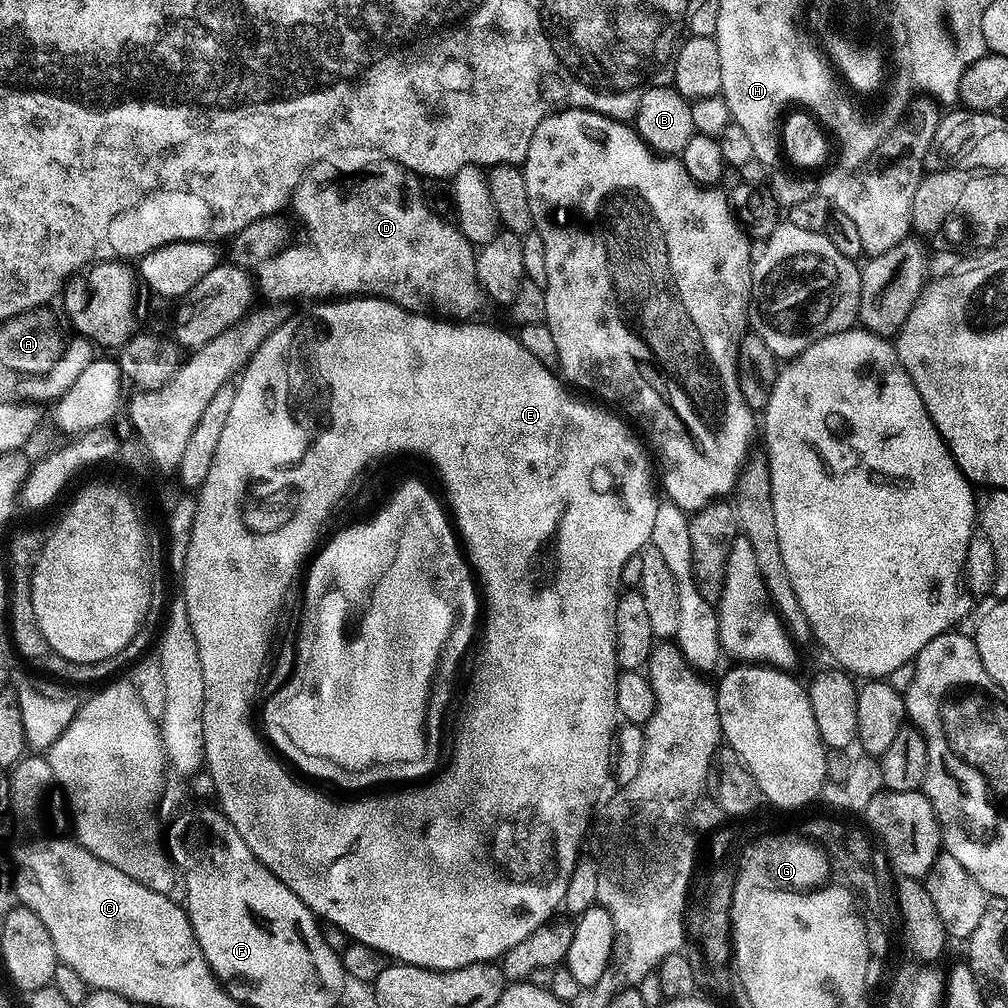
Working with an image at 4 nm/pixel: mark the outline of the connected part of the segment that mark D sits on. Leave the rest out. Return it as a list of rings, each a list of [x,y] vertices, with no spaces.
[[[377,159],[377,164],[368,164],[365,168],[357,170],[353,176],[348,176],[345,180],[331,180],[332,172],[328,168],[313,166],[308,169],[307,176],[300,180],[299,186],[292,193],[290,201],[290,212],[300,219],[300,224],[304,227],[304,232],[308,235],[308,244],[312,248],[307,248],[304,244],[292,244],[281,247],[277,256],[269,258],[265,264],[261,264],[258,269],[258,292],[265,296],[268,302],[289,302],[288,300],[308,300],[307,302],[324,302],[329,298],[379,298],[384,302],[391,302],[400,308],[405,308],[408,312],[418,312],[421,314],[431,314],[436,318],[447,318],[452,322],[468,322],[483,304],[486,304],[486,297],[481,289],[476,277],[476,252],[473,245],[469,244],[455,223],[444,221],[445,217],[441,213],[433,210],[424,201],[424,196],[420,193],[421,177],[411,172],[409,168],[404,168],[398,162]]]

